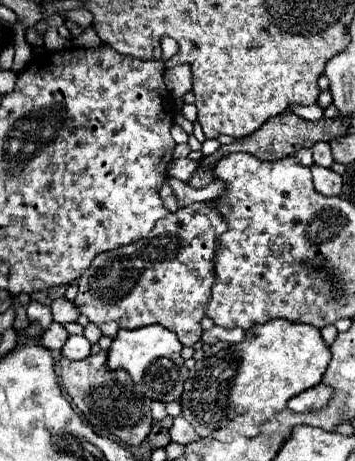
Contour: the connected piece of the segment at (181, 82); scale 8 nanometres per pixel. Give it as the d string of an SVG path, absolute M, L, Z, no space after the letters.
M177 65L173 69L165 71L165 85L171 89L175 97L183 97L187 91L191 91L191 71L187 65Z

